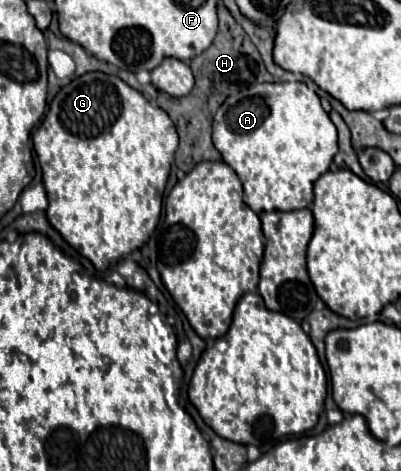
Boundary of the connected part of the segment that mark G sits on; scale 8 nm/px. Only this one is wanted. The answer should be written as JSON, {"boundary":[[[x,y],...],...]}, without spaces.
{"boundary":[[[88,72],[80,78],[74,78],[70,84],[66,84],[56,96],[54,100],[50,102],[50,110],[48,114],[44,116],[42,124],[36,128],[36,132],[32,134],[32,142],[34,142],[34,150],[36,150],[36,156],[38,156],[38,162],[40,162],[40,168],[42,168],[42,180],[44,180],[44,188],[46,188],[46,194],[48,194],[48,210],[46,210],[46,216],[50,220],[50,224],[62,234],[62,238],[72,246],[76,248],[84,258],[88,258],[94,268],[98,272],[104,272],[108,266],[112,266],[114,262],[118,262],[120,258],[128,256],[132,250],[138,250],[142,248],[148,238],[150,238],[152,232],[156,230],[158,226],[158,220],[160,220],[160,212],[162,212],[162,196],[164,196],[164,188],[166,188],[166,180],[168,180],[168,174],[170,174],[170,166],[172,166],[172,158],[174,158],[174,152],[176,152],[176,146],[178,146],[178,134],[176,134],[176,128],[172,124],[172,120],[168,118],[168,114],[164,110],[160,110],[158,106],[152,106],[138,90],[130,88],[126,82],[122,82],[120,78],[116,76],[108,76],[108,74],[102,74],[102,72]]]}

